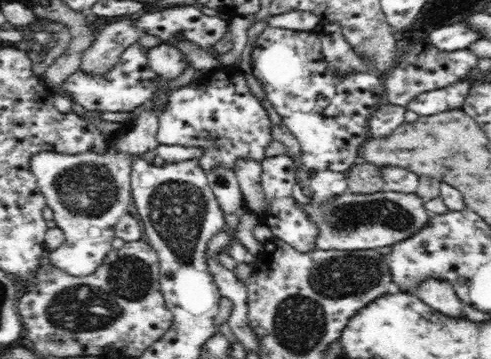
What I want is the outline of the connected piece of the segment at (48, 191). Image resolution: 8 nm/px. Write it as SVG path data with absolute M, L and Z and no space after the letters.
M159 48L148 51L146 54L149 70L156 74L158 78L158 86L152 98L148 98L146 102L138 104L132 113L132 116L125 121L121 129L111 133L106 138L106 148L104 152L93 152L86 150L80 154L58 153L42 151L33 154L30 158L30 172L36 179L38 191L44 195L48 208L52 209L53 220L56 226L62 230L66 237L65 243L56 250L48 251L46 255L50 264L54 267L70 273L75 277L84 277L92 274L104 260L104 256L112 250L112 240L116 237L115 226L120 217L129 214L128 206L132 204L131 193L131 172L132 163L136 157L140 157L146 152L154 152L159 145L157 141L157 132L159 129L159 116L165 109L170 98L178 86L170 89L169 82L178 79L183 75L185 70L190 66L190 58L187 58L182 51L177 49Z

